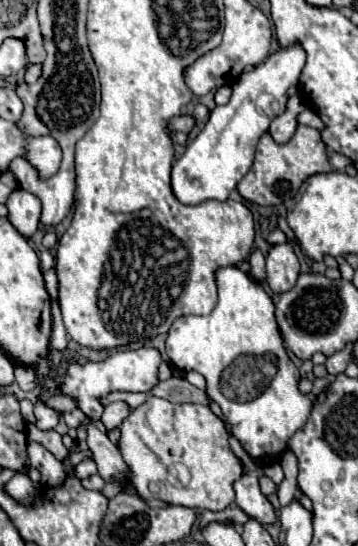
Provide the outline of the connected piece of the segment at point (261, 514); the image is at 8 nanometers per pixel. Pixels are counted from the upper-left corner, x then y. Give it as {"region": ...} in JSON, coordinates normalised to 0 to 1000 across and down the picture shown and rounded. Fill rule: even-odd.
{"region":[[[718,855],[696,866],[684,866],[673,877],[656,881],[656,903],[662,903],[662,925],[707,951],[763,962],[774,954],[763,925],[746,918],[746,910],[723,899],[723,874],[735,874],[735,859]]]}

